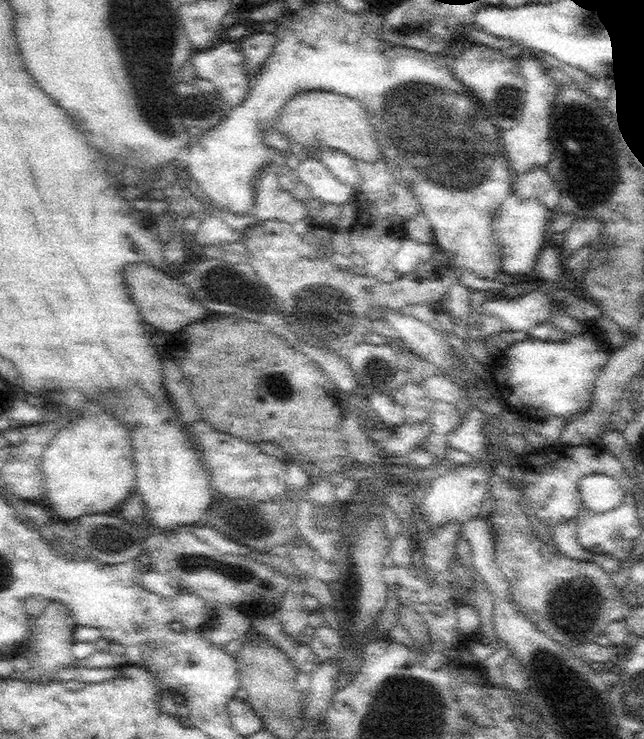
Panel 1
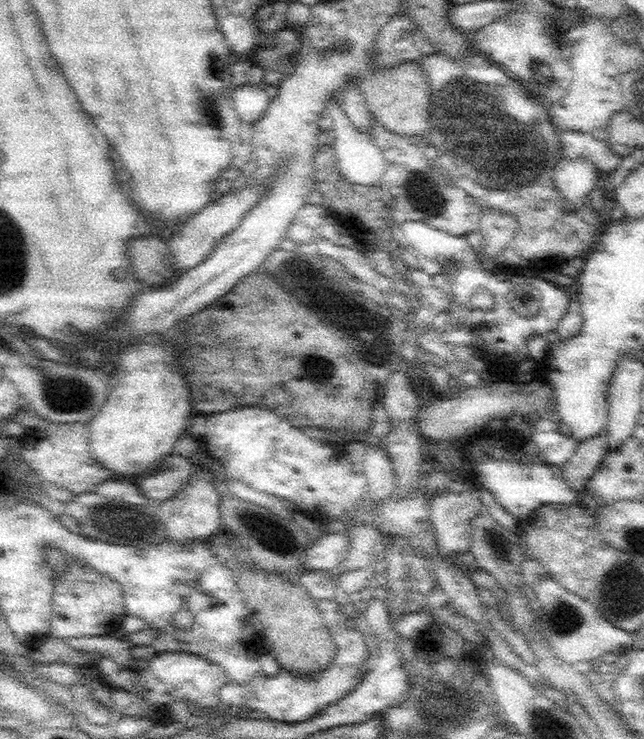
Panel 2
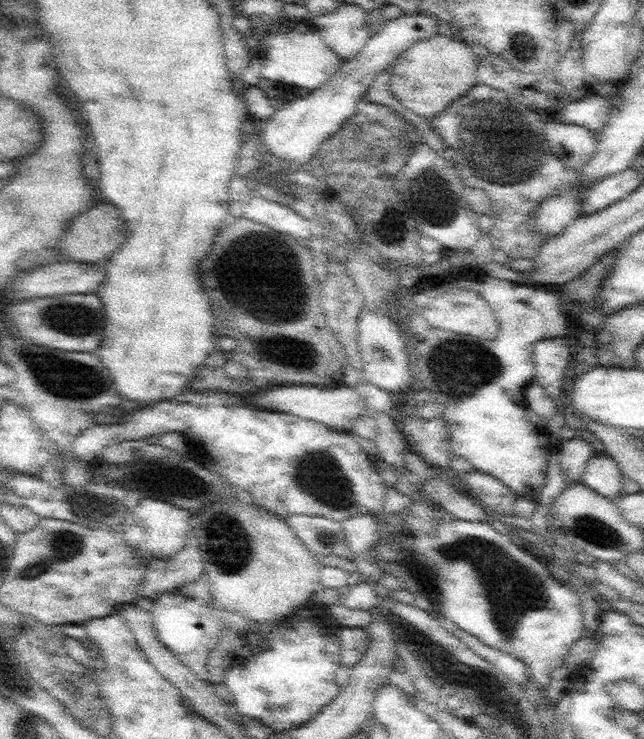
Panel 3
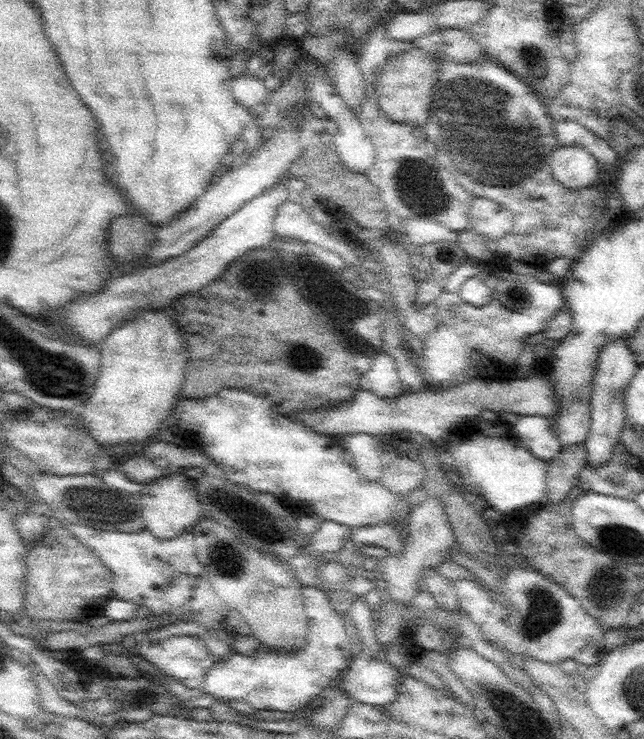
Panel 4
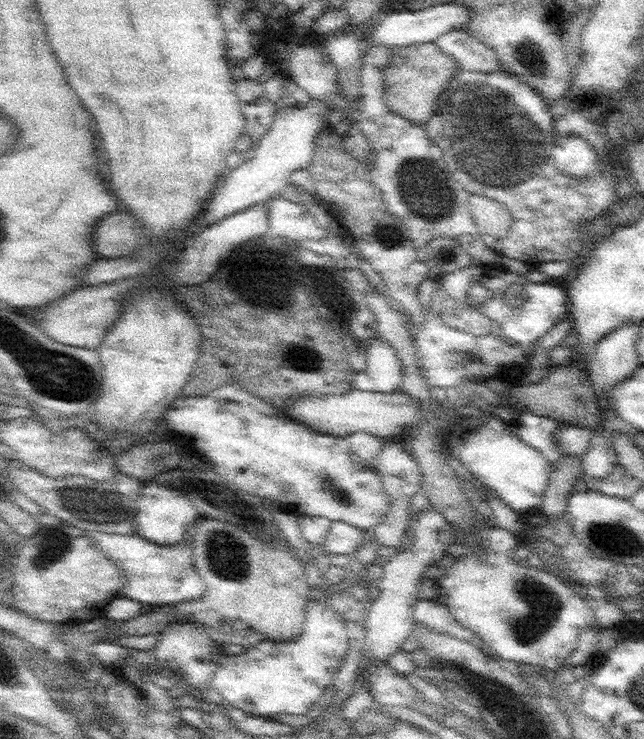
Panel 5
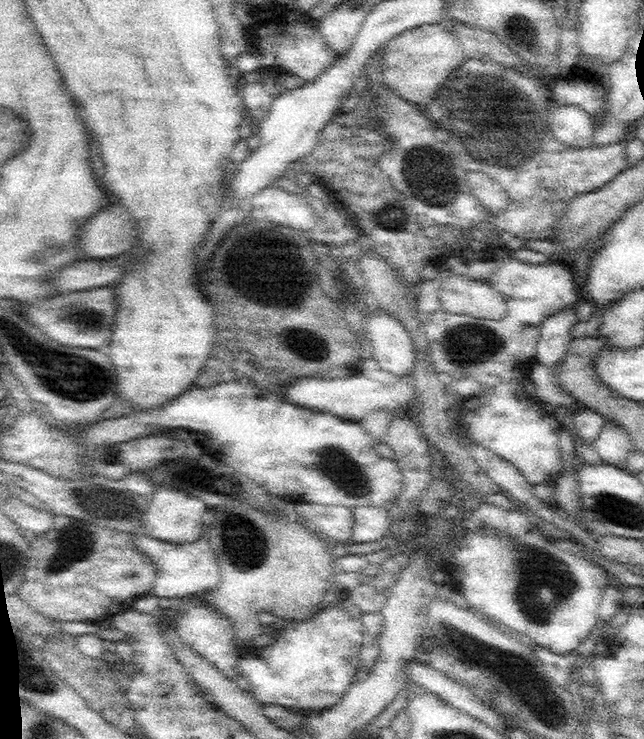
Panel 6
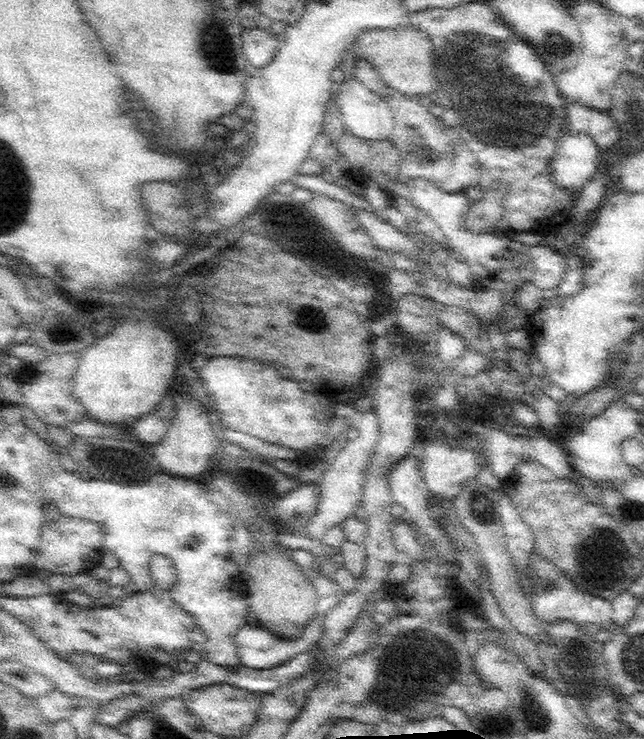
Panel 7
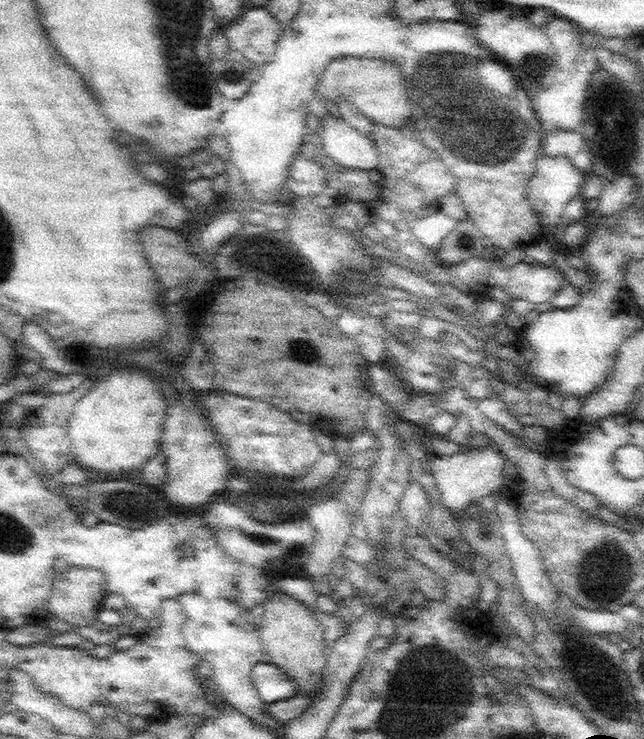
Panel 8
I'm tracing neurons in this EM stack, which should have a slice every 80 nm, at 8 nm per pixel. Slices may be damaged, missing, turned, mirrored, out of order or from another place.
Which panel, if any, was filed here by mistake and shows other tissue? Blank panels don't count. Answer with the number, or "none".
none

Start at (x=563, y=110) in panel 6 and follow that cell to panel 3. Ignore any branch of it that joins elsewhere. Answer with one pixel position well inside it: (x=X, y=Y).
(x=574, y=145)

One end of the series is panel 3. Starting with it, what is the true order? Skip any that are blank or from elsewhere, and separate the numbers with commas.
3, 6, 5, 4, 2, 7, 8, 1

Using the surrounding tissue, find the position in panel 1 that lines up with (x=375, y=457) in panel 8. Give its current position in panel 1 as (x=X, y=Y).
(x=353, y=489)

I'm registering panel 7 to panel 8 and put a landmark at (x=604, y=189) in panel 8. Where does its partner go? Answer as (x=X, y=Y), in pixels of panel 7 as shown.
(x=618, y=177)

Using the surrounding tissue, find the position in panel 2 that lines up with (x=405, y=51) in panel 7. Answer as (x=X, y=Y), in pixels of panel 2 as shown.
(x=393, y=96)

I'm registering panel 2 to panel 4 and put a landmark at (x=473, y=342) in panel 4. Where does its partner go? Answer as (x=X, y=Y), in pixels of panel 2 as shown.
(x=485, y=348)

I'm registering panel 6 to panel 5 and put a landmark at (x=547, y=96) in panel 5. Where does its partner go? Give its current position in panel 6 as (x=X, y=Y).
(x=544, y=74)

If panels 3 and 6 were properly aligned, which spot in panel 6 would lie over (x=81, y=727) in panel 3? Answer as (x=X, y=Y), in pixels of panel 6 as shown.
(x=105, y=725)

